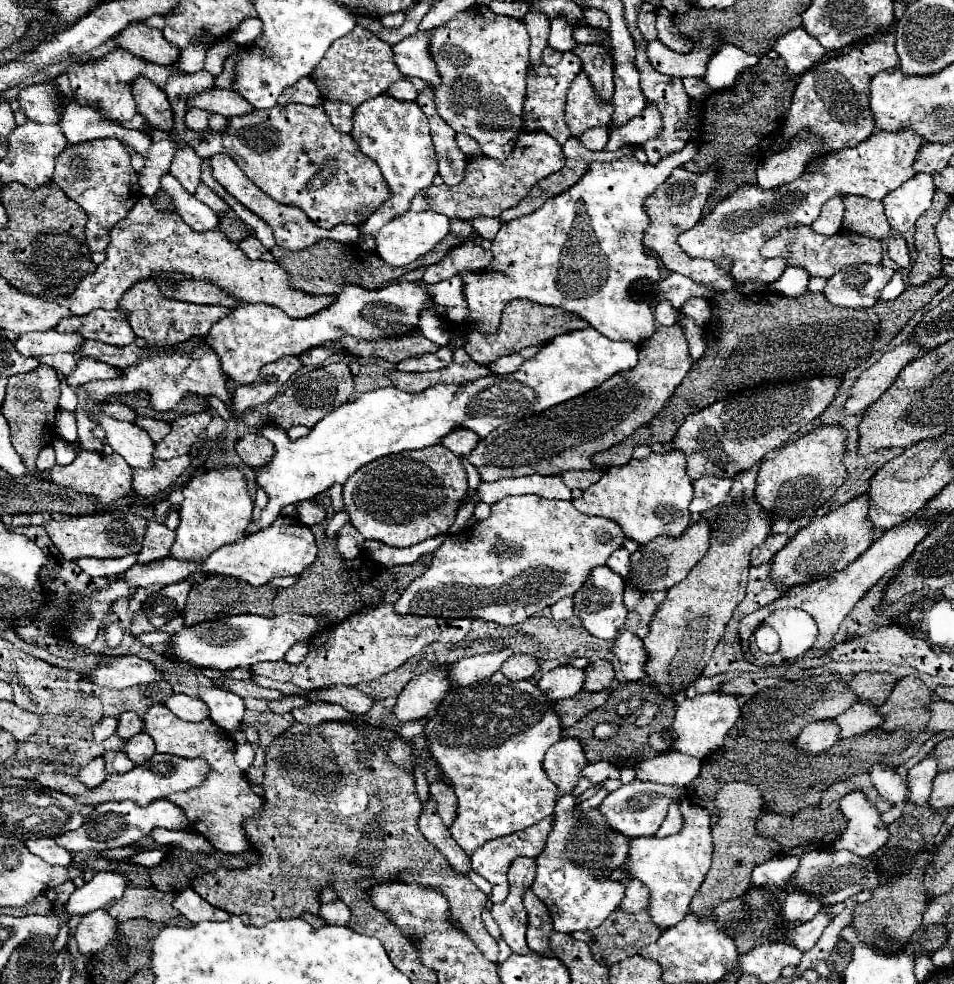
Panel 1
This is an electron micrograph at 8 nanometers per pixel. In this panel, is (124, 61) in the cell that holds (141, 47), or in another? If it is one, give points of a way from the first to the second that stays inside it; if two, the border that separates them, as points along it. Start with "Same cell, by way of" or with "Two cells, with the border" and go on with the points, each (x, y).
Two cells, with the border (117, 47), (124, 48), (125, 50), (131, 52), (131, 54), (137, 56), (137, 58), (142, 58), (143, 60), (147, 60), (147, 62), (172, 67)

